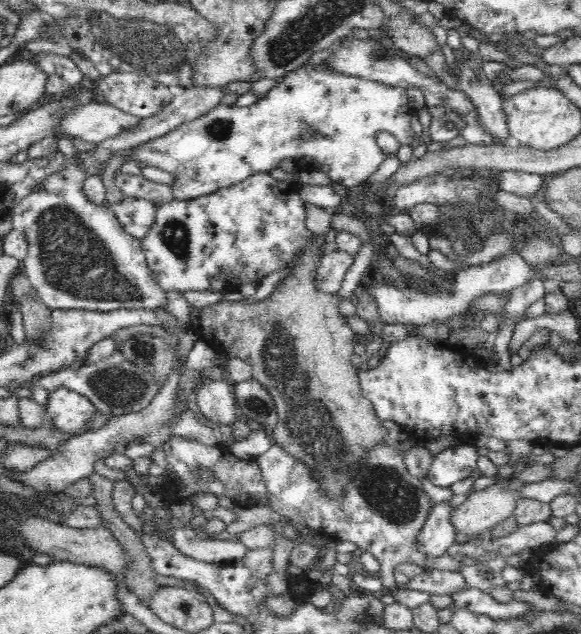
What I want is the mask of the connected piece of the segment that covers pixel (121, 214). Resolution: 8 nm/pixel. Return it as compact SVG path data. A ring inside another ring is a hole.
M126 198L110 206L116 214L123 230L143 240L144 236L151 230L158 205L144 198Z

